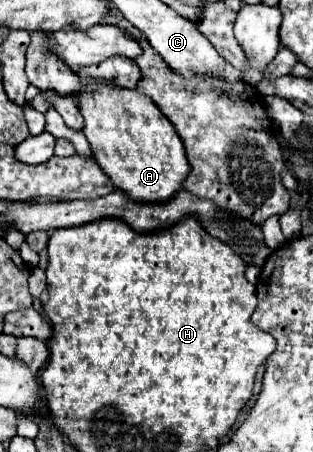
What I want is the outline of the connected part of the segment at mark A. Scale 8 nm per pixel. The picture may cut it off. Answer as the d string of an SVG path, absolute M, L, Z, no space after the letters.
M102 83L96 93L78 95L78 109L86 123L84 135L94 159L100 169L108 173L116 189L138 203L166 203L182 189L190 173L190 163L172 123L150 97L132 89L112 89L112 85Z

